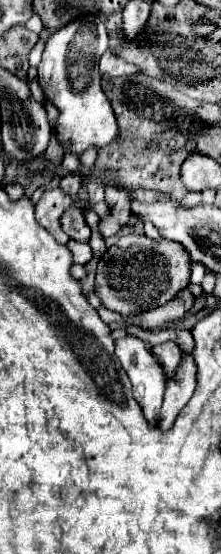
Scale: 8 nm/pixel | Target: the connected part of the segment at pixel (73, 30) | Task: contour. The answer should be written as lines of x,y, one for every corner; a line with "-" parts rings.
86,16
62,30
54,32
46,40
42,62
38,66
38,78
44,94
60,110
56,120
56,134
64,152
82,154
86,148
102,148
118,136
118,124
110,102
100,86
98,62
108,50
108,30
98,16

